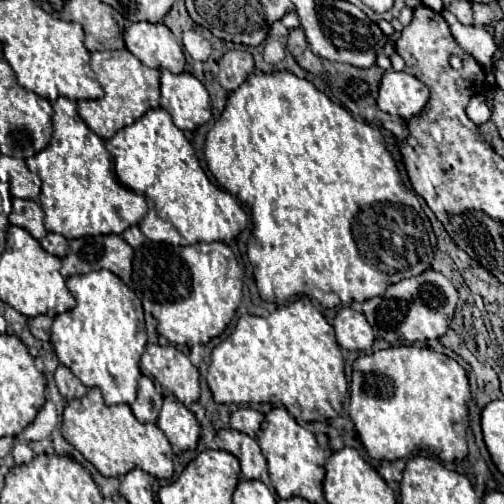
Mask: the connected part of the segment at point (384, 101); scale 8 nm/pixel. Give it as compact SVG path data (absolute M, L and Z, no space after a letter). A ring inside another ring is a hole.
M384 72L378 90L378 108L404 120L416 116L428 102L428 88L406 72Z

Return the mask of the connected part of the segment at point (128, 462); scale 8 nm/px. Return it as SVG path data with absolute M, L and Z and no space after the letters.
M90 388L84 398L70 400L64 410L62 436L102 474L118 478L134 468L140 468L156 478L172 478L172 446L156 424L142 424L136 420L128 404L106 406L102 392Z

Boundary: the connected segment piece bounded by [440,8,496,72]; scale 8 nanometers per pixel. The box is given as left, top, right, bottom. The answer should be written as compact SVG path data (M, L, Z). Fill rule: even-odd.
M444 8L440 14L448 22L454 40L466 52L470 52L486 68L486 72L488 72L490 70L490 64L492 64L492 54L496 50L496 44L494 44L492 36L488 34L488 30L484 26L476 26L476 24L470 24L470 26L460 24L458 18L452 12L448 12L448 8Z

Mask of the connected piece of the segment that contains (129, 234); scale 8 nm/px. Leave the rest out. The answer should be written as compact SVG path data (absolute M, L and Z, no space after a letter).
M138 226L128 228L128 230L122 234L122 238L124 238L132 248L140 248L140 246L142 246L142 242L144 242L144 234L140 232L140 228L138 228Z

